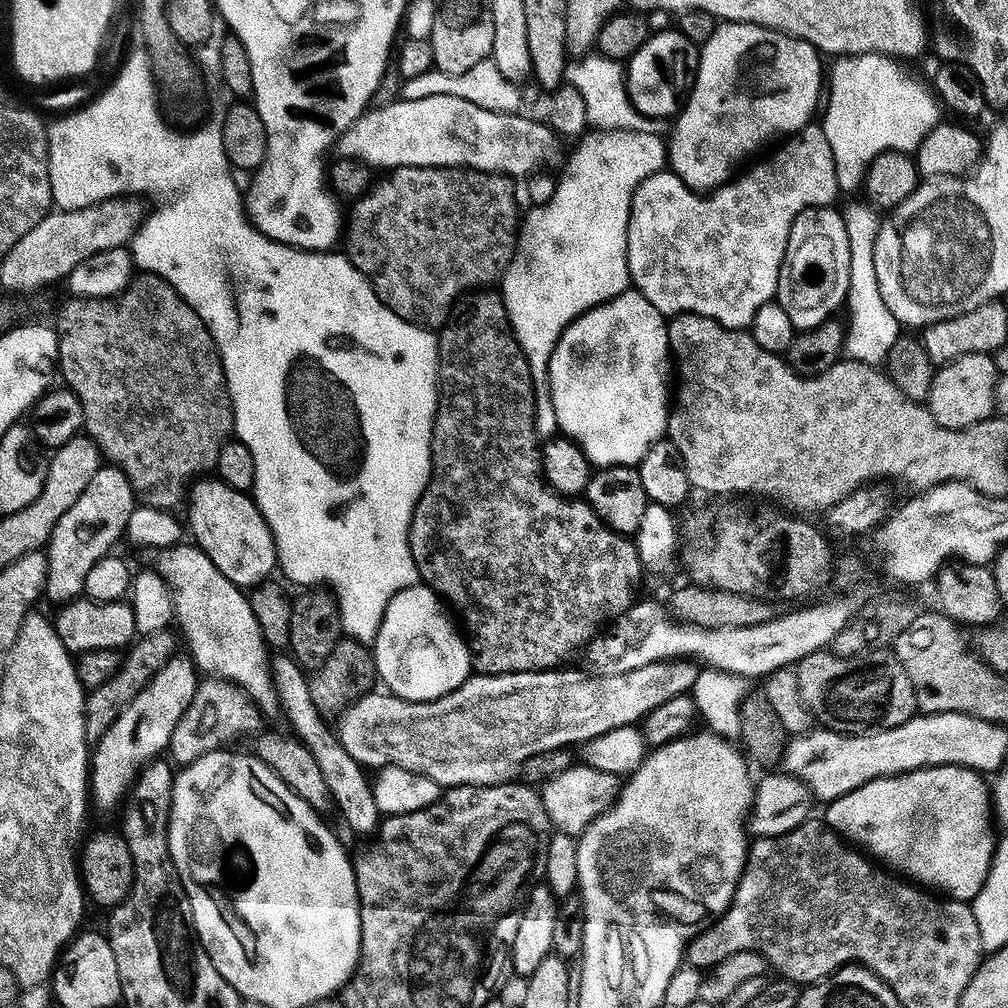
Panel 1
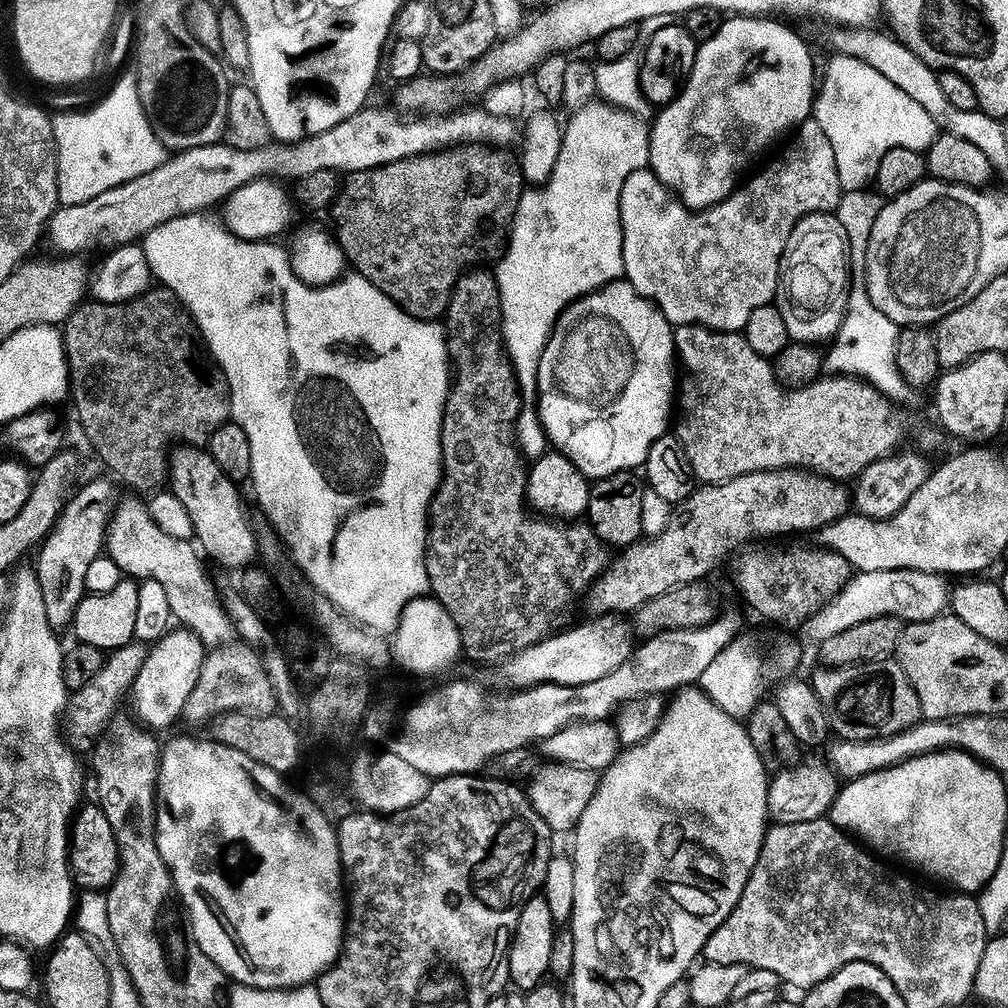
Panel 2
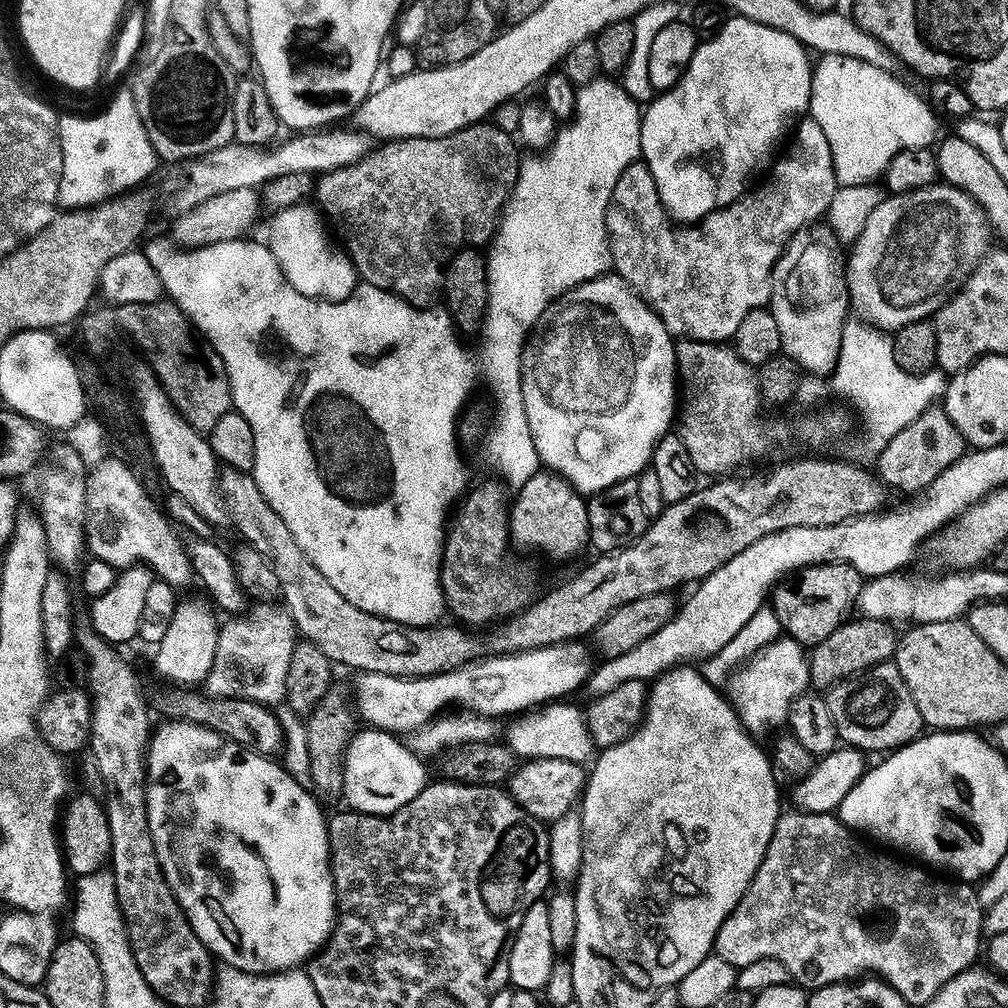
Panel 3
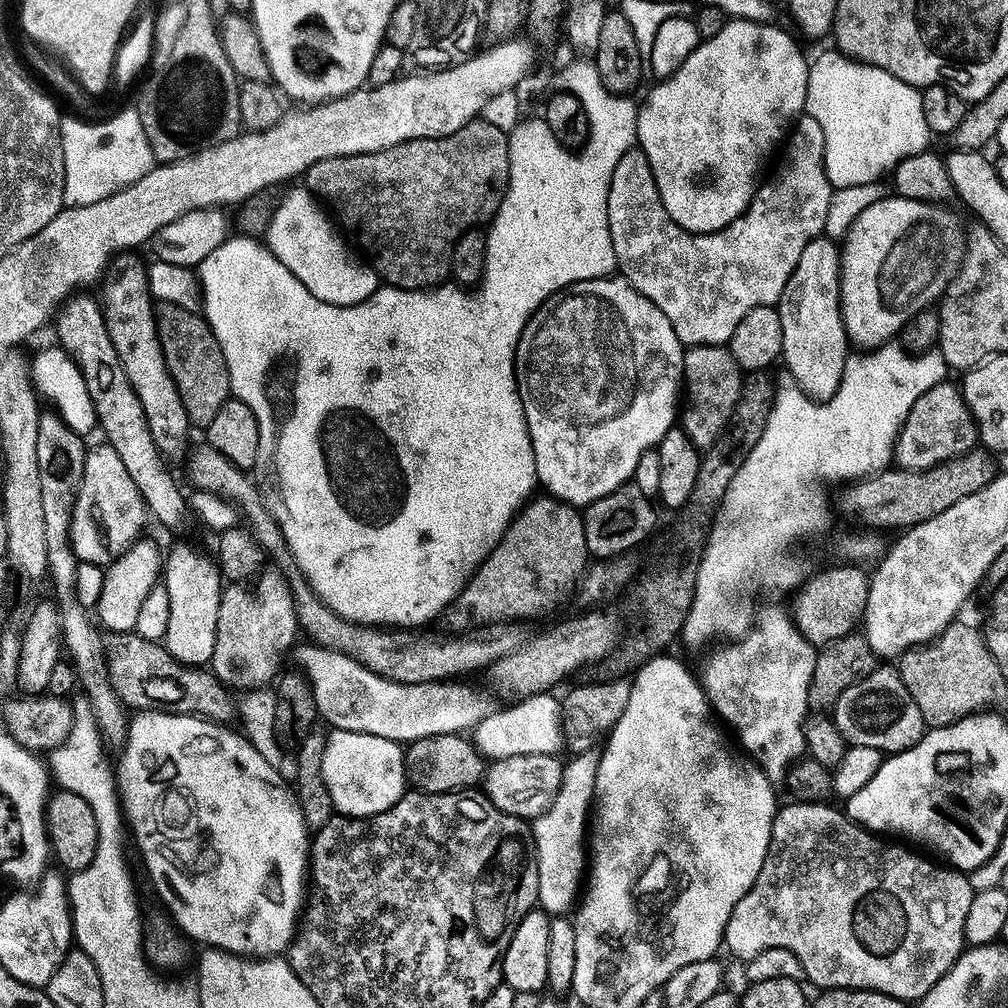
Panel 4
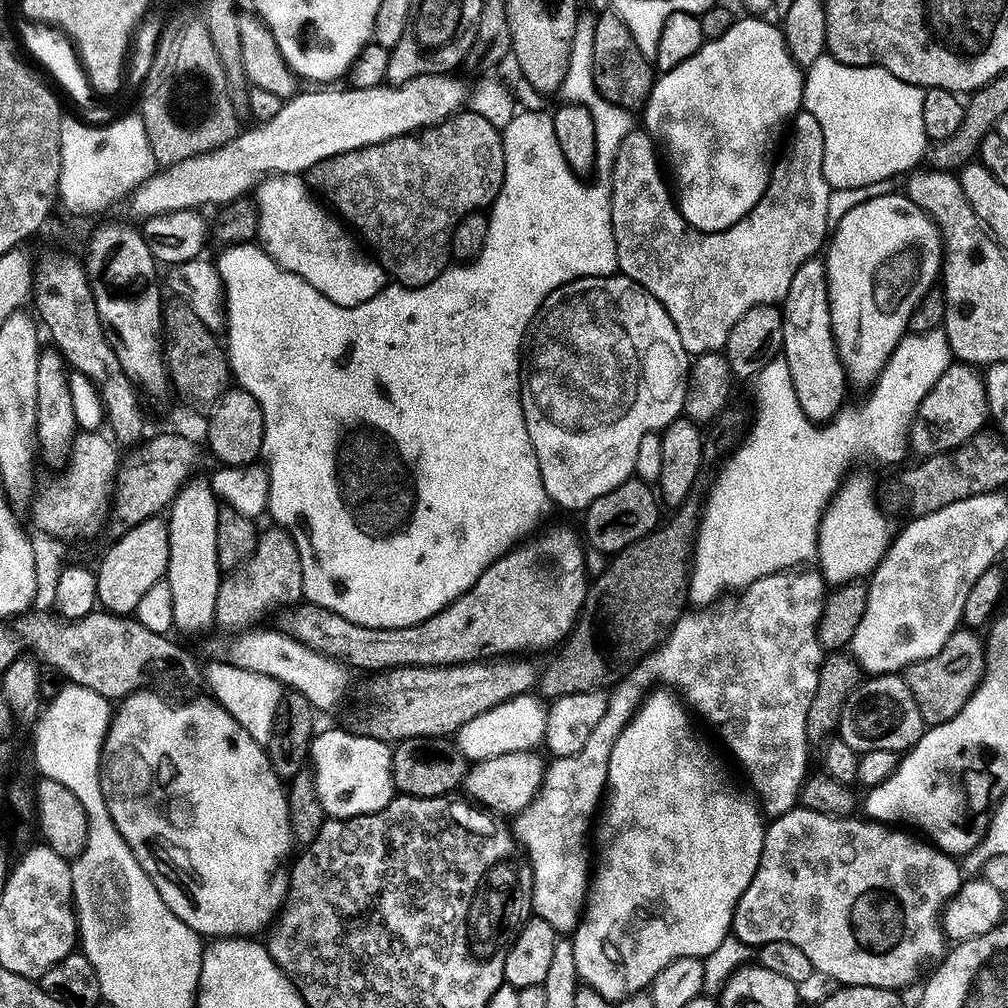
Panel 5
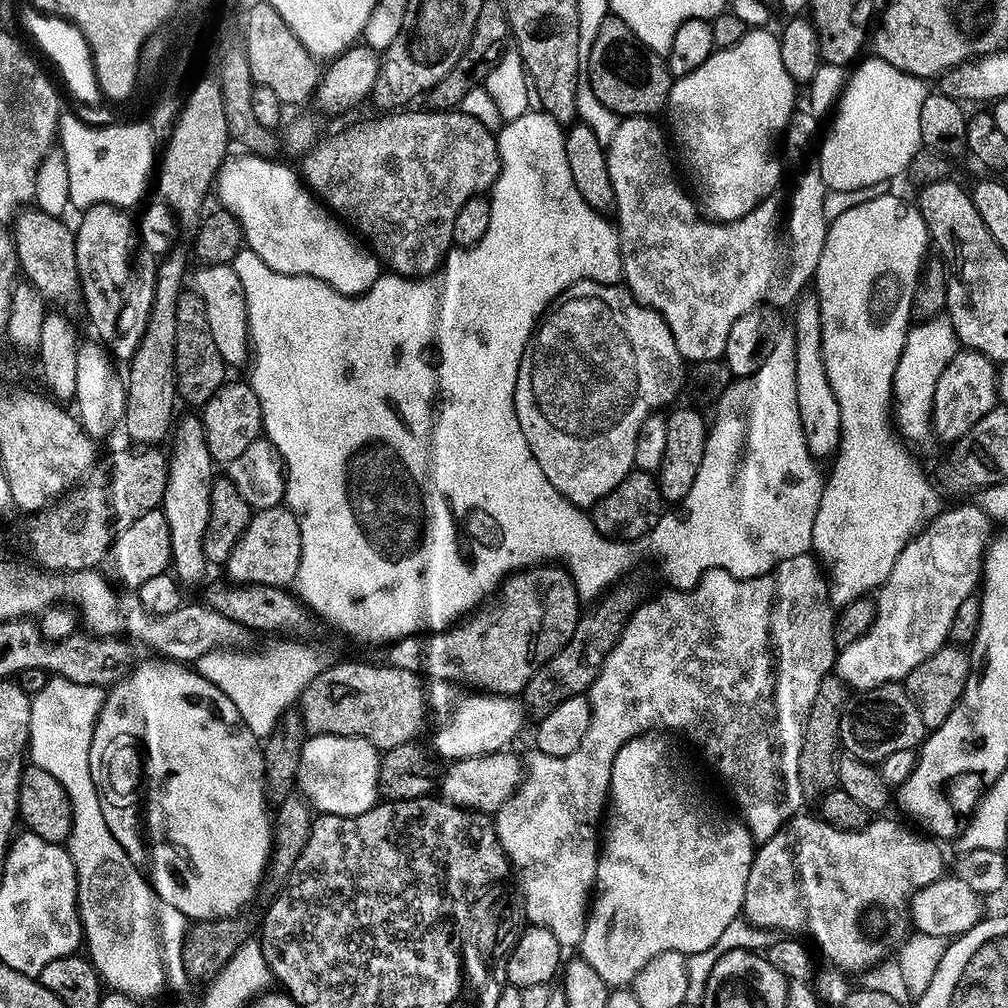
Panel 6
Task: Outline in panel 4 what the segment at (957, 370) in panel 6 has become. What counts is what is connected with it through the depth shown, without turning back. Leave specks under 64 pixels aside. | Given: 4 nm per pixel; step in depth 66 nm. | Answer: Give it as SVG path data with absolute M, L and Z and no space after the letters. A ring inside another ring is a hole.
M945 380L938 386L931 387L926 394L922 394L922 397L918 398L917 402L914 402L914 406L911 407L910 414L907 415L907 420L900 430L899 437L896 439L893 461L904 471L924 471L972 451L977 447L978 441L976 423L969 414L963 391L957 383L954 385L950 380Z

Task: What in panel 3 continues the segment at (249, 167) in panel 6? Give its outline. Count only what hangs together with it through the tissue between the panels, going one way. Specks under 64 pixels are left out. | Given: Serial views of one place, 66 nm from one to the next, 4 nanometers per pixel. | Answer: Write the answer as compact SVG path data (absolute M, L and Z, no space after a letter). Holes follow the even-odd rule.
M305 202L288 207L275 213L271 220L272 234L268 247L284 269L284 276L299 293L332 301L345 300L355 293L359 273L343 247L334 244L328 236L327 223L315 205Z

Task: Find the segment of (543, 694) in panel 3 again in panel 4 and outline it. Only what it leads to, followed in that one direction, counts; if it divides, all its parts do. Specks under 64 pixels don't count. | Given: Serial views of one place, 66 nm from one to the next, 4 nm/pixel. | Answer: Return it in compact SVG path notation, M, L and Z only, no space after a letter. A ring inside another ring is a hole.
M311 642L302 644L295 649L295 667L312 684L319 719L329 720L333 729L365 732L378 738L411 742L430 738L431 735L467 733L494 710L491 698L476 688L462 684L466 682L396 684L385 676L374 674L346 654L320 648Z

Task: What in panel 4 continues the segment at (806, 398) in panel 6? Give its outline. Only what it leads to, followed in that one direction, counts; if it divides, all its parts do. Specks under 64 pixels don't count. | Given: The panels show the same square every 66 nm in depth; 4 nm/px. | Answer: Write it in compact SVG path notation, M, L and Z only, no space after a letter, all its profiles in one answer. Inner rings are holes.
M823 234L813 238L806 250L802 250L802 258L798 258L798 266L794 266L778 301L782 318L782 364L788 367L787 375L794 377L800 389L817 402L829 400L837 392L850 355L850 341L840 309L840 253L837 241Z

